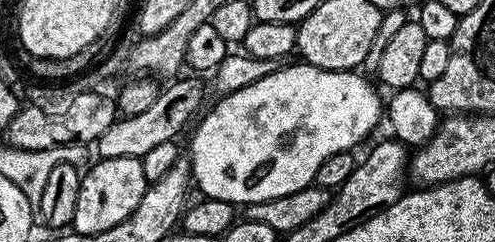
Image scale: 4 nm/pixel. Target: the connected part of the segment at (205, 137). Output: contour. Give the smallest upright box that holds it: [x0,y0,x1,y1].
[191,63,383,207]

